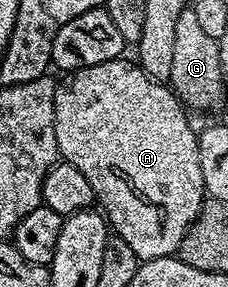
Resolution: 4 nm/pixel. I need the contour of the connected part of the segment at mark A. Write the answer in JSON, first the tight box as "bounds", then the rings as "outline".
{"bounds":[53,57,207,260],"outline":[[[122,57],[71,71],[58,82],[53,94],[55,141],[60,158],[87,177],[94,200],[116,238],[127,241],[138,260],[167,259],[180,252],[187,229],[207,199],[203,169],[199,165],[199,135],[196,130],[193,132],[185,116],[186,108],[172,90],[147,77],[136,62],[127,60]]]}

